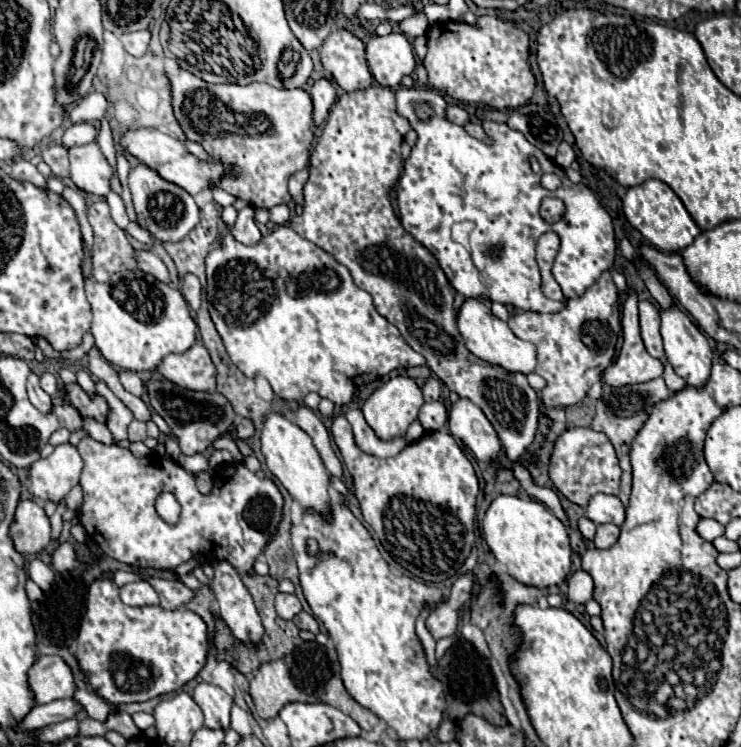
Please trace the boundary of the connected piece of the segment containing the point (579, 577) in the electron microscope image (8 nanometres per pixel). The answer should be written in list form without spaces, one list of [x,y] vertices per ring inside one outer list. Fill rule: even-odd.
[[[584,570],[574,572],[572,578],[568,580],[568,598],[576,604],[586,604],[588,600],[592,600],[592,592],[594,592],[592,578]]]

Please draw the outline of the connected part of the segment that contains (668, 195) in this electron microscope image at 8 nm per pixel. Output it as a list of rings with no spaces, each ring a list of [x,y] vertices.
[[[646,180],[634,188],[628,188],[624,196],[624,214],[628,222],[658,250],[662,252],[680,252],[694,242],[700,234],[700,228],[690,218],[682,200],[672,192],[668,184],[662,180]]]

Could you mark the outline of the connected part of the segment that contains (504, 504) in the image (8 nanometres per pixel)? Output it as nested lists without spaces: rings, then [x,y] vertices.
[[[498,496],[484,516],[484,538],[506,568],[518,582],[534,588],[558,586],[570,574],[570,540],[564,524],[540,502],[520,496]]]

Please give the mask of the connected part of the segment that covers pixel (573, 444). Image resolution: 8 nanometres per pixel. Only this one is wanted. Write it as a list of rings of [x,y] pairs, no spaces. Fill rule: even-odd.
[[[572,428],[566,430],[554,446],[554,454],[550,458],[550,478],[560,494],[564,494],[570,502],[586,508],[590,496],[596,492],[618,494],[622,470],[618,466],[618,458],[612,442],[606,434],[596,432],[592,428]]]

